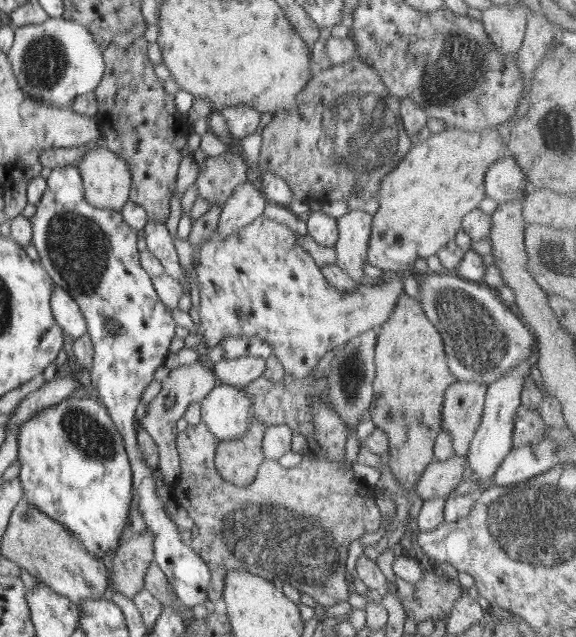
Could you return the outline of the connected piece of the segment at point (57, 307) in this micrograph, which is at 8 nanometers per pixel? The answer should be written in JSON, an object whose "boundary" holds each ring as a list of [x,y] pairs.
{"boundary":[[[54,285],[49,302],[55,321],[73,341],[88,333],[79,305],[65,289]]]}

